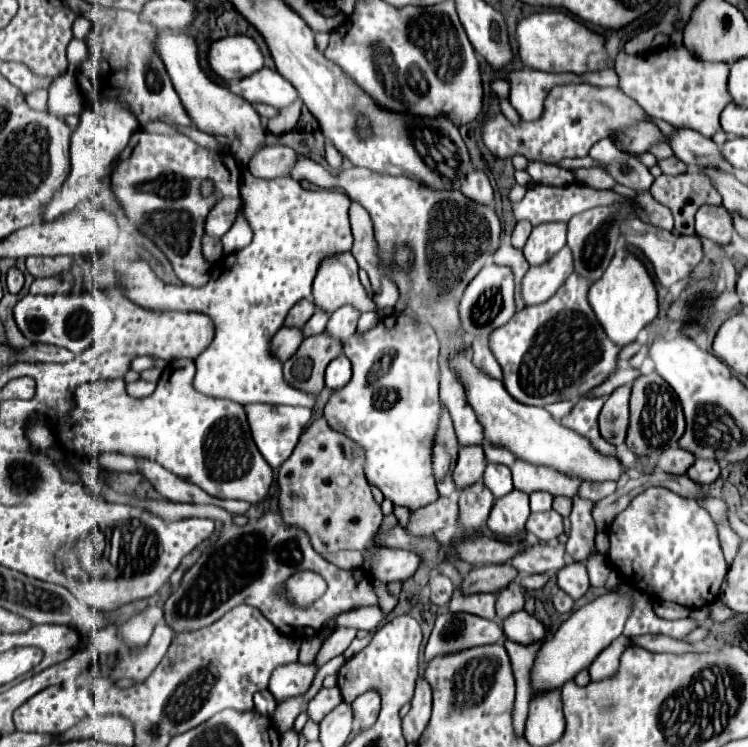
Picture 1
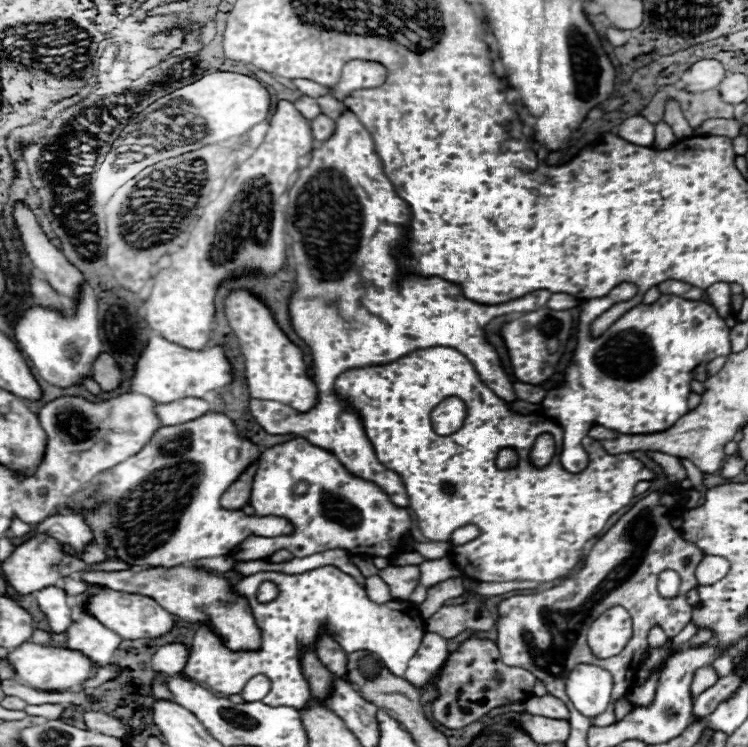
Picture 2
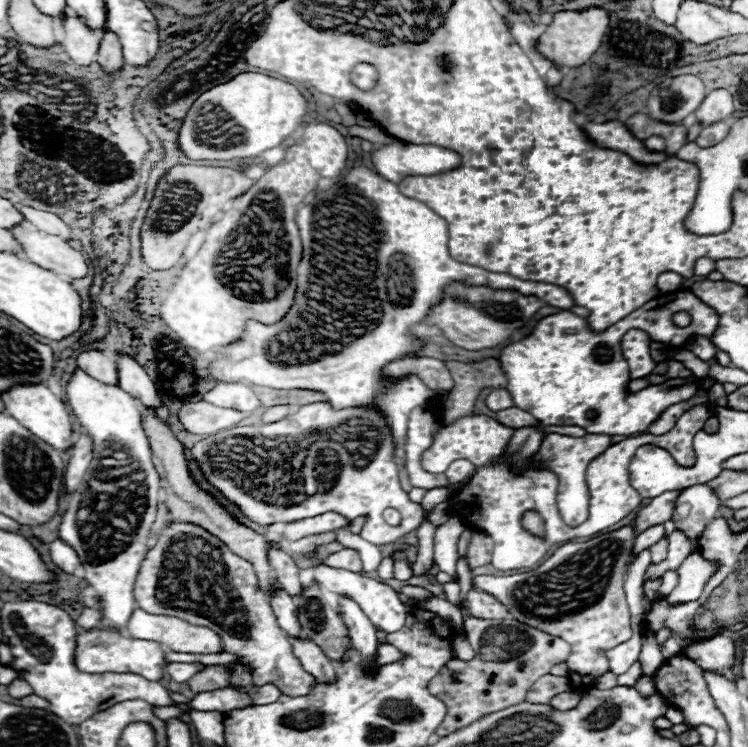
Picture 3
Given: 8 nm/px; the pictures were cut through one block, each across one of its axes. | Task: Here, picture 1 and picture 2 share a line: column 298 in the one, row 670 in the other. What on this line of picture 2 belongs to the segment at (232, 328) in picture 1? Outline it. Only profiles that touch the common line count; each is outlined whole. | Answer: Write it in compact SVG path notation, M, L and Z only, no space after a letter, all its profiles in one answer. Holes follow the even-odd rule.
M320 566L302 574L280 574L280 572L258 572L236 584L236 592L252 604L256 624L262 632L260 652L232 652L222 646L220 638L212 634L208 626L196 630L192 652L188 656L184 676L204 682L214 692L240 694L250 678L264 674L270 678L272 688L262 700L268 706L292 706L296 710L306 708L310 700L310 688L300 670L300 650L304 646L314 648L316 632L324 626L346 654L356 650L374 652L394 676L404 676L408 660L416 654L422 634L426 632L420 610L414 602L392 600L388 604L376 604L368 598L366 590L336 566ZM262 582L274 582L278 596L272 602L256 602L256 592Z

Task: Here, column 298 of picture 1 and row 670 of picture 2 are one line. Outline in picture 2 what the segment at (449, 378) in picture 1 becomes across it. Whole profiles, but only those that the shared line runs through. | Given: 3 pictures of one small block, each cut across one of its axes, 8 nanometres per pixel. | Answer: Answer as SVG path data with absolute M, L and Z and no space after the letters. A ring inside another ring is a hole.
M166 644L152 656L152 668L156 672L170 675L182 671L188 658L188 650L182 644Z

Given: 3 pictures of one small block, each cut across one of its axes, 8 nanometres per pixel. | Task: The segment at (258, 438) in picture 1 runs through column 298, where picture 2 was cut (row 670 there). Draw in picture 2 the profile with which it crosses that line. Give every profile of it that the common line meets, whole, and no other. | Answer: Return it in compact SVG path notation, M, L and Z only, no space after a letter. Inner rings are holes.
M426 632L420 644L420 650L414 654L414 658L408 664L404 678L418 688L424 684L430 684L438 668L444 664L446 656L448 656L446 638L436 633Z

